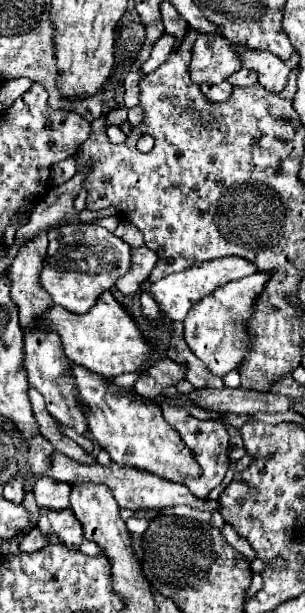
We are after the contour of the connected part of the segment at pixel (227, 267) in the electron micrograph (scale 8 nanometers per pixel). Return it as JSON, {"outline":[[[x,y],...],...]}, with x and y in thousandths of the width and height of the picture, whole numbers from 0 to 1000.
{"outline":[[[741,418],[741,421],[636,431],[630,437],[577,444],[577,447],[551,447],[551,450],[538,450],[531,457],[518,457],[518,460],[505,460],[492,467],[492,480],[498,480],[498,486],[511,489],[511,496],[525,499],[531,512],[551,522],[603,522],[610,512],[616,512],[616,506],[630,502],[630,496],[643,496],[662,483],[675,483],[682,476],[702,476],[715,467],[728,467],[728,463],[741,463],[754,457],[780,457],[780,454],[820,450],[833,444],[839,444],[833,431],[807,427],[800,421]]]}

